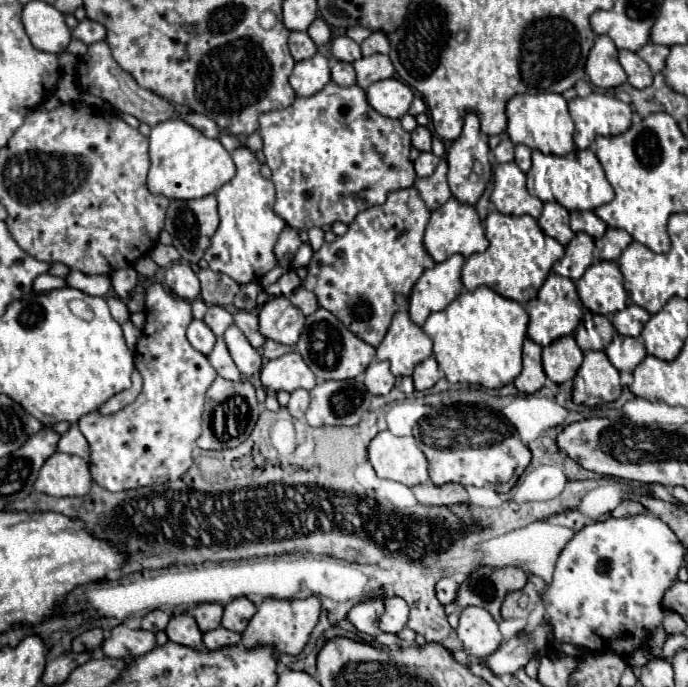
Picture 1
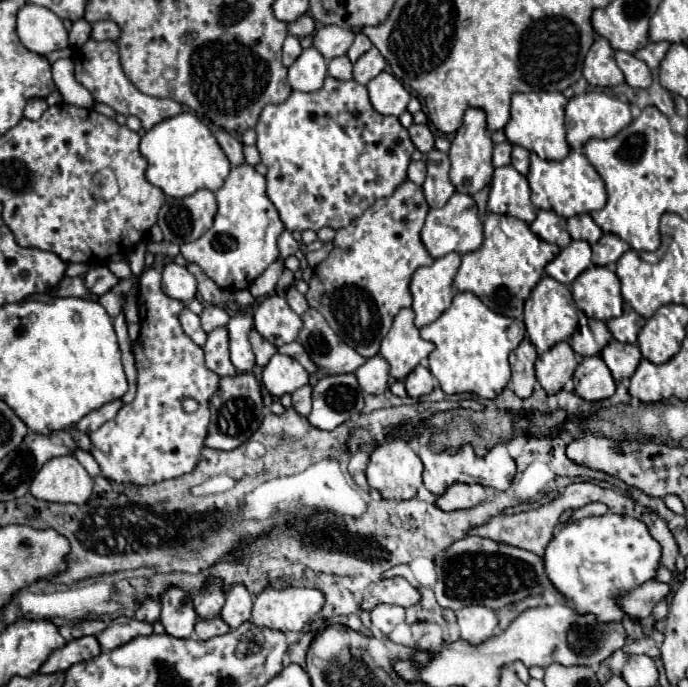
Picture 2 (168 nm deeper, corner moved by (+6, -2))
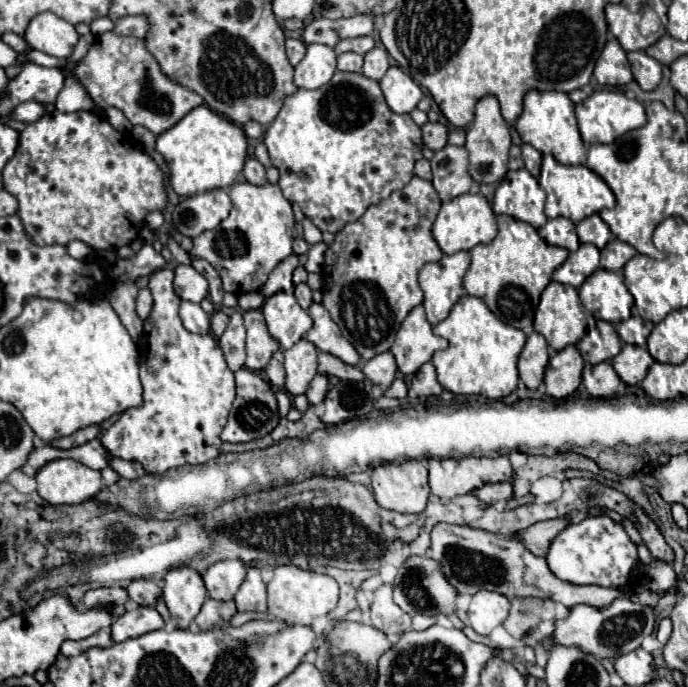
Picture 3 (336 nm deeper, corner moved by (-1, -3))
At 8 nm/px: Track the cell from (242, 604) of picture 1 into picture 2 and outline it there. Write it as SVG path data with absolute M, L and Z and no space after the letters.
M235 583L227 591L227 601L223 605L221 617L231 629L237 629L241 623L251 619L251 607L253 607L253 595L247 591L243 583Z

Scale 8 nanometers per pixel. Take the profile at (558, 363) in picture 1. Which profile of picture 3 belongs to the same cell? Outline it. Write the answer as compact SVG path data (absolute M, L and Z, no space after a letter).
M576 346L556 352L550 358L544 376L548 396L552 398L570 396L582 382L582 368L584 368L584 360Z

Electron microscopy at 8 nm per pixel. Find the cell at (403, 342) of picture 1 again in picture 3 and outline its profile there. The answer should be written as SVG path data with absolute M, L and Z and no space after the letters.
M416 306L402 322L390 352L396 358L398 370L408 376L426 364L436 350L448 348L444 338L432 334L432 326L424 316L424 308Z

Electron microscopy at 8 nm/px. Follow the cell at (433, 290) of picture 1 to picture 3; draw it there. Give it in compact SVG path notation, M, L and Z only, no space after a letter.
M456 252L450 256L442 256L442 260L434 264L426 264L420 274L418 282L424 292L422 306L426 308L426 318L432 326L442 322L458 298L464 294L462 278L470 266L468 252Z

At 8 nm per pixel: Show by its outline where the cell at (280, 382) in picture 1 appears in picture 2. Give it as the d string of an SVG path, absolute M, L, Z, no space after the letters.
M275 353L269 361L269 365L263 369L261 381L271 395L281 397L285 393L293 393L299 387L307 385L309 373L303 369L303 365L297 359L291 359L289 355Z

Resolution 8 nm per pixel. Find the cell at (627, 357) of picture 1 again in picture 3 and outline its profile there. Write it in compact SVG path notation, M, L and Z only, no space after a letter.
M624 344L620 354L612 358L612 366L614 366L616 374L628 386L640 384L652 362L654 362L654 358L648 354L648 350L644 350L640 346L632 346L632 344Z

